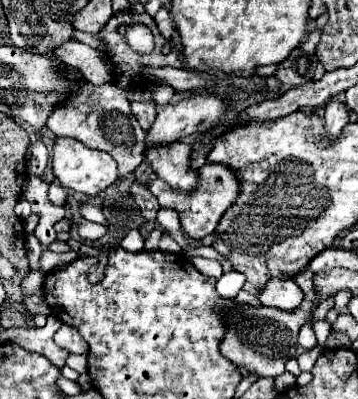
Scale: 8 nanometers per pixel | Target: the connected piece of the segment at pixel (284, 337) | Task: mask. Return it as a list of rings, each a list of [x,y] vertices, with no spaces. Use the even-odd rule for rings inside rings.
[[[307,267],[294,279],[304,294],[303,303],[293,313],[271,309],[271,307],[245,307],[245,311],[237,311],[233,319],[229,319],[229,331],[225,333],[225,341],[221,343],[221,353],[233,363],[245,367],[249,373],[257,377],[277,377],[285,373],[285,361],[297,353],[297,331],[301,325],[305,325],[311,319],[311,313],[315,307],[309,307],[313,303],[313,271]],[[235,321],[249,321],[239,331],[235,331]]]

